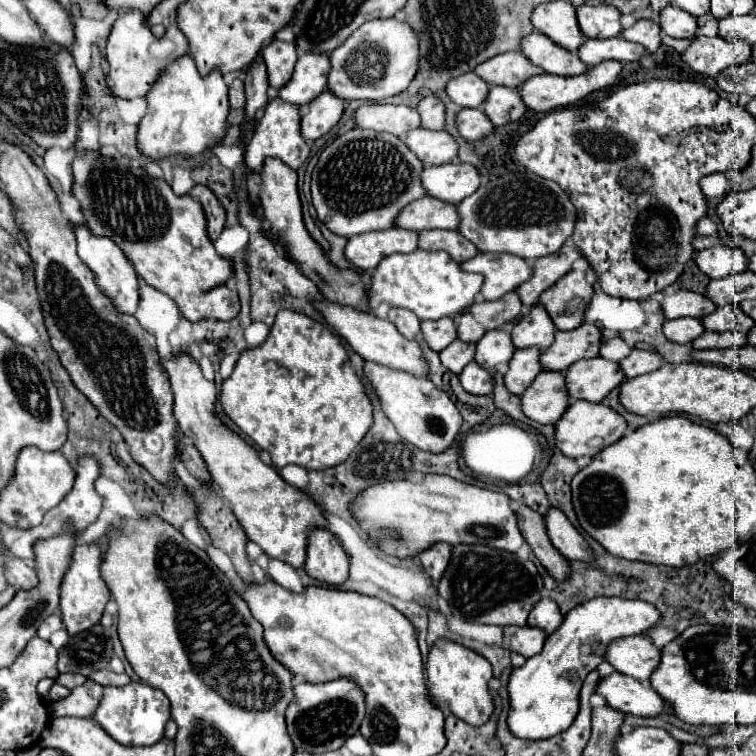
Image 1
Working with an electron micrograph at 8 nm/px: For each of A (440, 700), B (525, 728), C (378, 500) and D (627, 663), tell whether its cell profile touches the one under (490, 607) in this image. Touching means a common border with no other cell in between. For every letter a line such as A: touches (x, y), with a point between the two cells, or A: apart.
A: apart
B: touches (531, 610)
C: touches (485, 545)
D: apart

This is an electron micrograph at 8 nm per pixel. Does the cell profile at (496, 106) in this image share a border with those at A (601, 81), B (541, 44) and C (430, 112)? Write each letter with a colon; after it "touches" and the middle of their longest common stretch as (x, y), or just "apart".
A: touches (522, 99)
B: apart
C: apart

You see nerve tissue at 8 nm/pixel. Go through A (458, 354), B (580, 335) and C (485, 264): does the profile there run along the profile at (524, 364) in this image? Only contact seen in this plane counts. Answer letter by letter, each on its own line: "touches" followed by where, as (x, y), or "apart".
A: apart
B: touches (539, 360)
C: apart

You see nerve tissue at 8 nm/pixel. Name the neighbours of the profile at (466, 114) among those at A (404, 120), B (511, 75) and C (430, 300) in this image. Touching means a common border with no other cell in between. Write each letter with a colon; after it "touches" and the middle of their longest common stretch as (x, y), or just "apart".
A: apart
B: apart
C: apart

